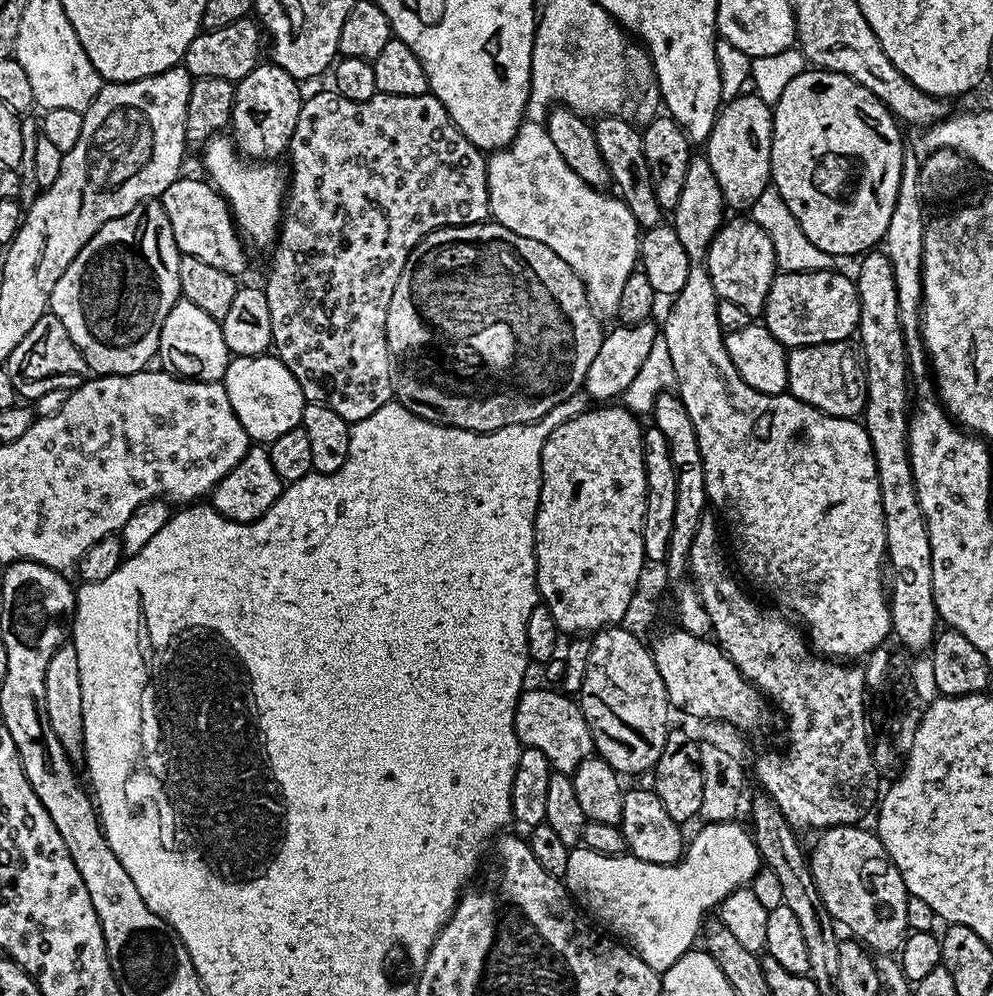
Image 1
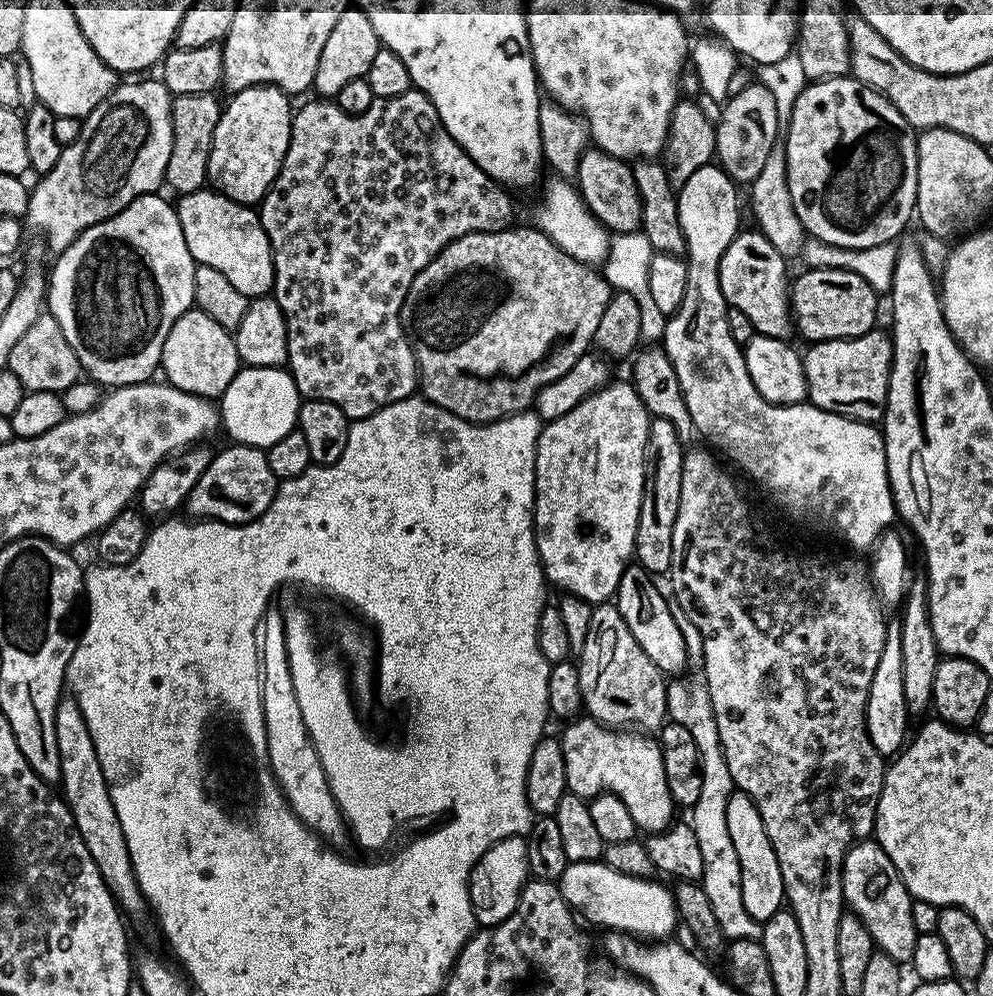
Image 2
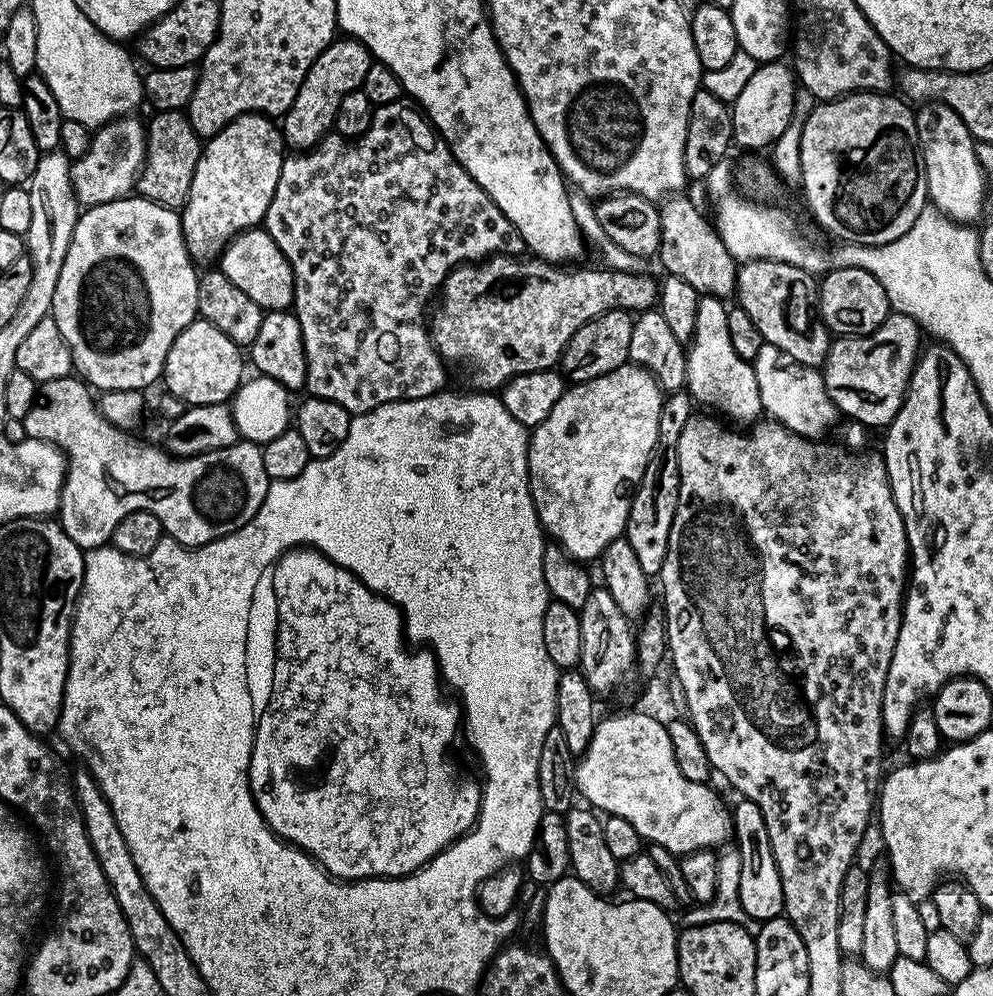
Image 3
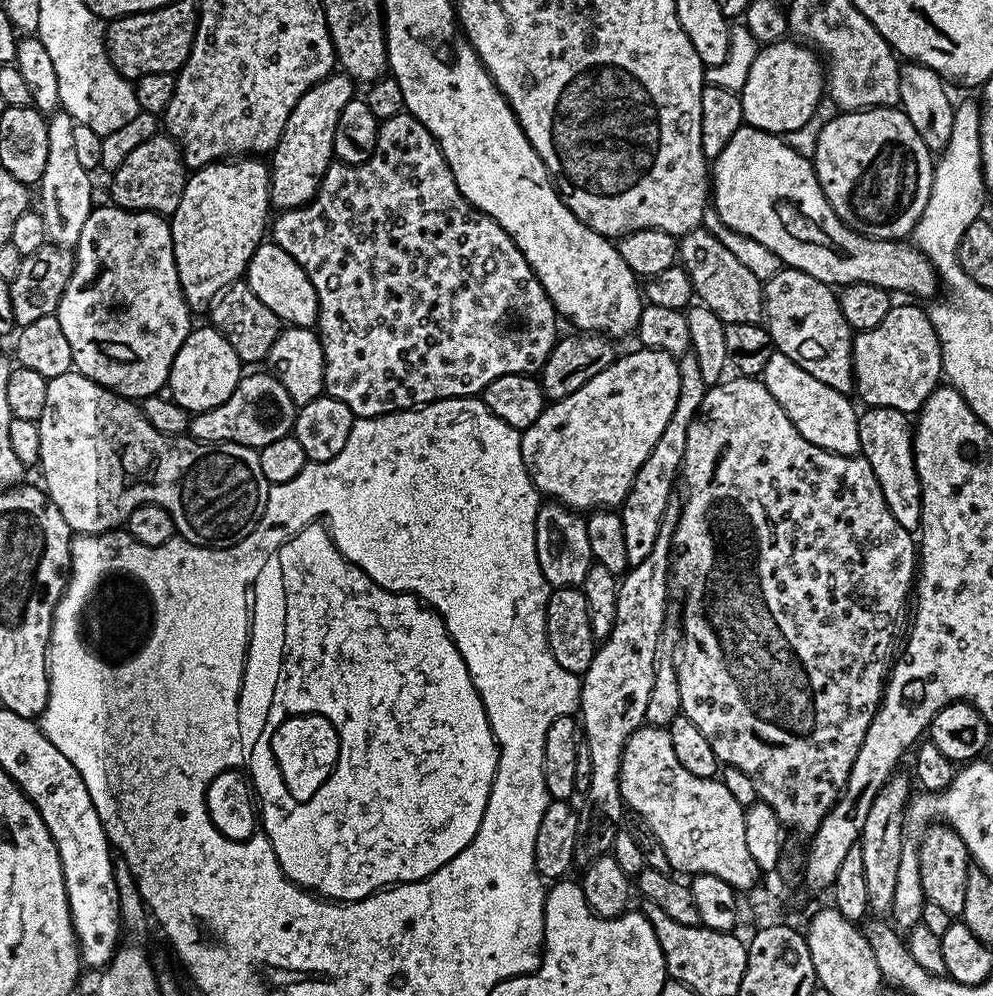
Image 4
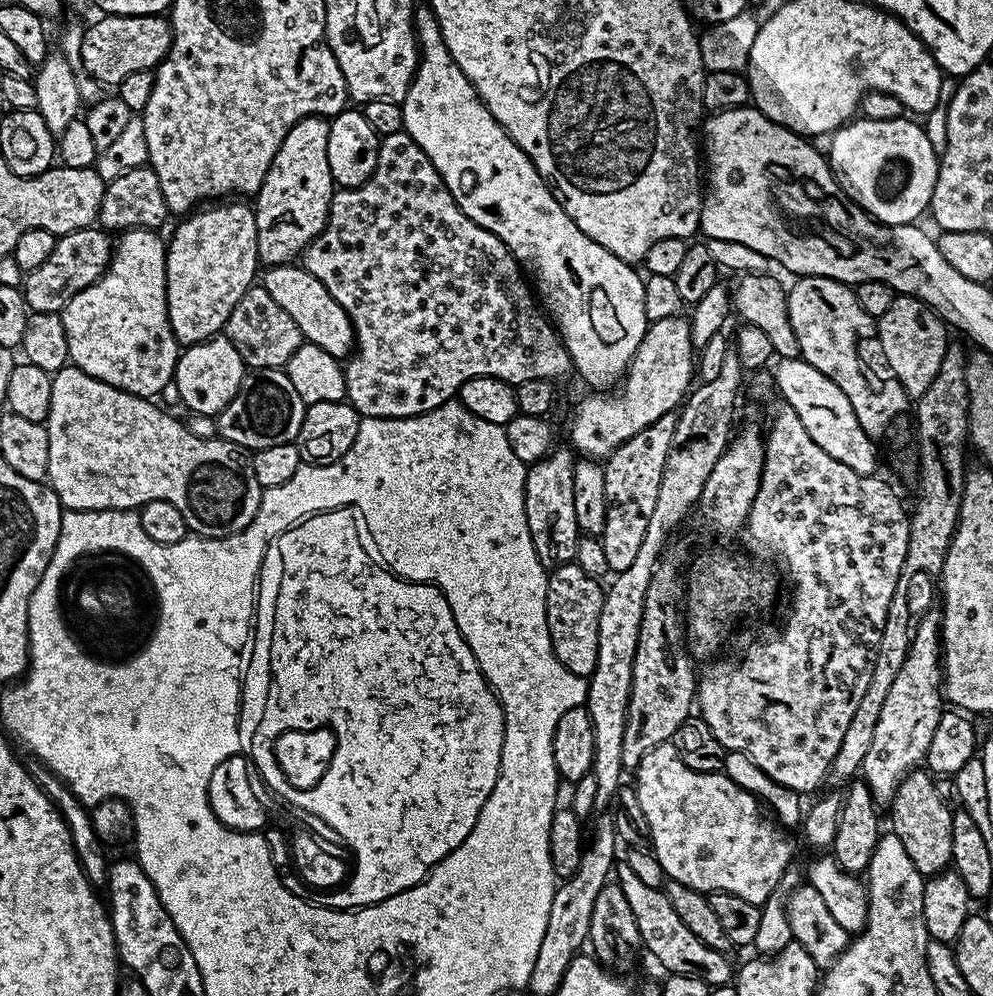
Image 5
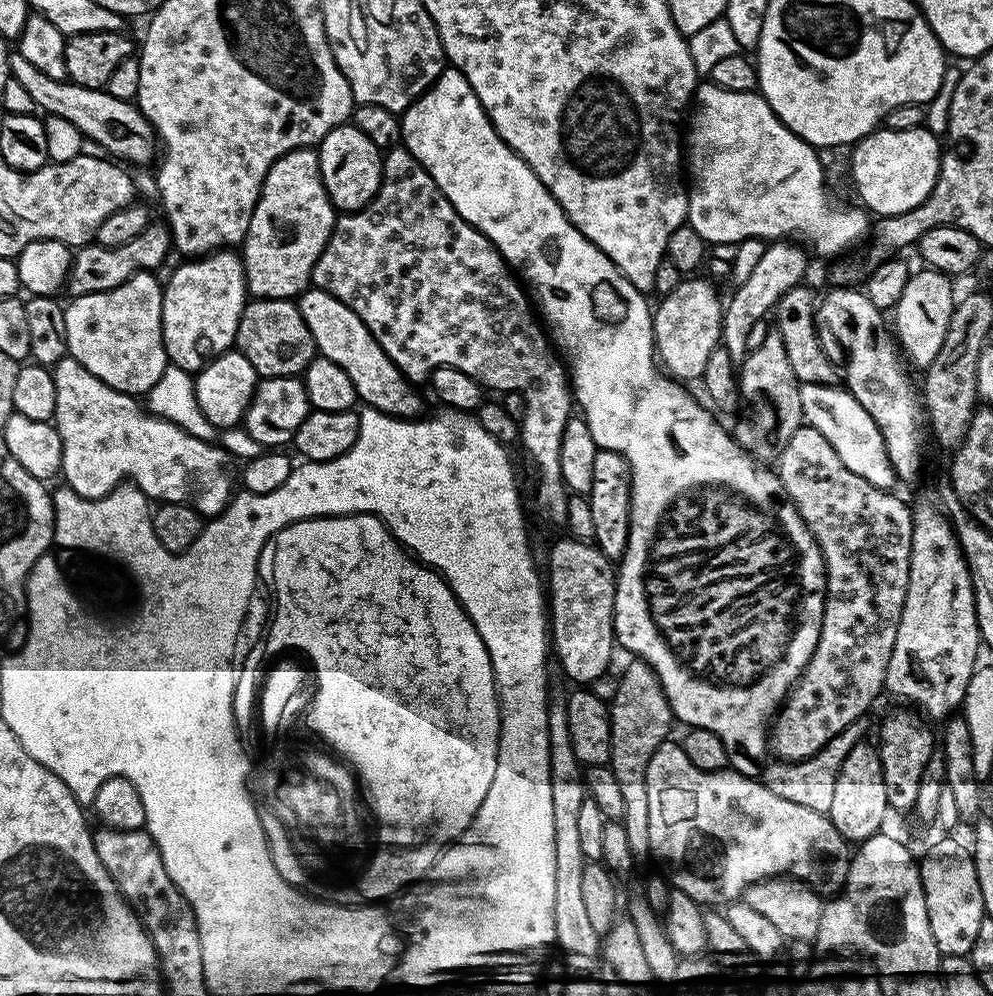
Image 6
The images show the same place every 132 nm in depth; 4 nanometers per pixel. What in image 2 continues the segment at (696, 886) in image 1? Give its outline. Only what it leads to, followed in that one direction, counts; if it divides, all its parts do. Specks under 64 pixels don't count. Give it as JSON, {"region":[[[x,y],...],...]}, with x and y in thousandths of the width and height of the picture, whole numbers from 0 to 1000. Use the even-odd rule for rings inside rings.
{"region":[[[604,863],[573,867],[562,885],[564,897],[577,917],[589,920],[596,928],[607,934],[626,936],[641,942],[665,946],[683,932],[681,904],[676,895],[660,883],[648,884],[634,878],[622,878]]]}

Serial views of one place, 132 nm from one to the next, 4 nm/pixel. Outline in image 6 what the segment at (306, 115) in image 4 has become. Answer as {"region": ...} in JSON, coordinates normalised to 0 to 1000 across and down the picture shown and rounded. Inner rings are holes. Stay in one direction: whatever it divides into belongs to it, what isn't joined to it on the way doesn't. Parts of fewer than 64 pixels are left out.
{"region":[[[301,149],[280,159],[280,163],[272,167],[272,175],[268,175],[260,207],[256,207],[256,219],[252,219],[252,231],[248,231],[244,246],[251,298],[260,301],[293,301],[301,298],[314,285],[314,268],[320,263],[332,239],[339,216],[322,178],[322,155],[318,149]]]}

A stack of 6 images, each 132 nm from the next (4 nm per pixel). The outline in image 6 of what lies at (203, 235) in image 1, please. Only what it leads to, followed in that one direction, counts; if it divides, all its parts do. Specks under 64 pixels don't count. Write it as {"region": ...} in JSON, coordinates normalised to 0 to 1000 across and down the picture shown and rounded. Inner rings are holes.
{"region":[[[314,287],[302,294],[300,298],[302,314],[308,319],[308,327],[312,327],[312,335],[318,344],[318,352],[332,363],[340,363],[348,376],[352,376],[352,384],[356,384],[360,399],[370,409],[380,410],[390,418],[402,418],[405,422],[422,419],[427,410],[427,402],[413,383],[393,363],[389,351],[381,347],[377,335],[369,331],[365,319],[356,315],[352,307],[348,307],[336,295],[326,293]]]}

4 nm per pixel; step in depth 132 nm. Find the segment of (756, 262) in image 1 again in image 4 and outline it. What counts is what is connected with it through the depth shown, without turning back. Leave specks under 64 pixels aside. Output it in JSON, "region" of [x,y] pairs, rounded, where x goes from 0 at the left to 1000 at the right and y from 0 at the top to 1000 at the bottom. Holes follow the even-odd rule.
{"region":[[[787,268],[775,280],[768,282],[769,286],[769,319],[768,324],[773,330],[777,347],[780,352],[792,355],[796,363],[808,367],[812,376],[820,376],[824,384],[832,384],[840,392],[851,396],[860,390],[858,377],[858,342],[860,330],[854,326],[846,310],[846,298],[840,292],[839,286],[830,285],[824,279],[812,275],[803,269]]]}

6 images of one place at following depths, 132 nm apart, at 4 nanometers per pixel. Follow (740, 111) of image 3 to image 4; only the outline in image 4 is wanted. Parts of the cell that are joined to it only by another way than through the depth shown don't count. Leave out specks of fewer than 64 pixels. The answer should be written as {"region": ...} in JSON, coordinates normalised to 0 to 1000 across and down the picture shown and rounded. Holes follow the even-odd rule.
{"region":[[[791,38],[780,44],[770,44],[759,58],[759,66],[755,66],[751,86],[744,91],[749,124],[768,133],[799,133],[812,123],[816,114],[820,114],[831,92],[827,57],[813,43]]]}

